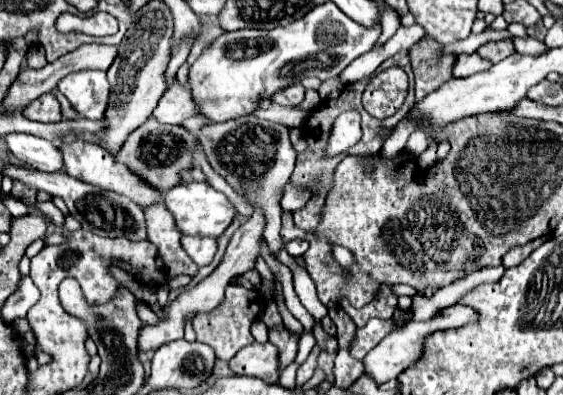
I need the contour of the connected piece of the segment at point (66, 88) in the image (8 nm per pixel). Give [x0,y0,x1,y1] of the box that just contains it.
[57,70,109,120]

